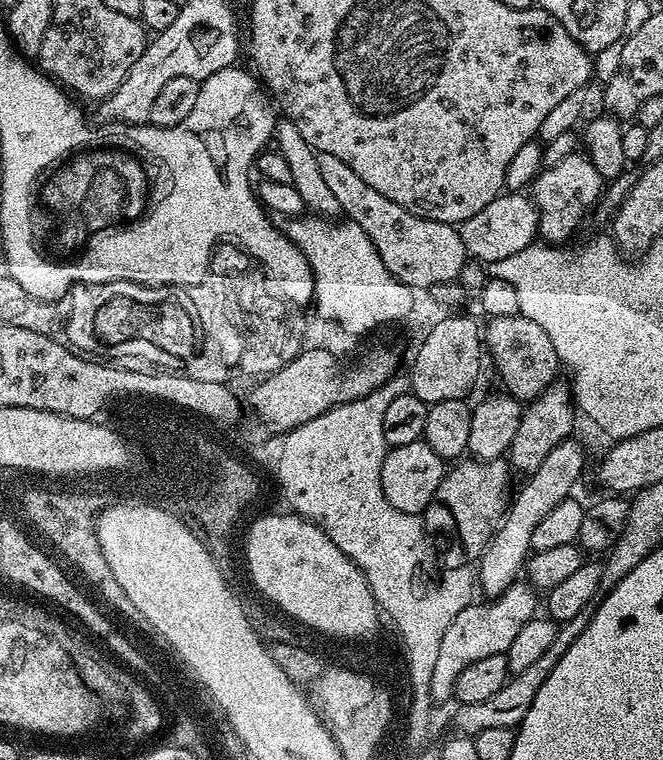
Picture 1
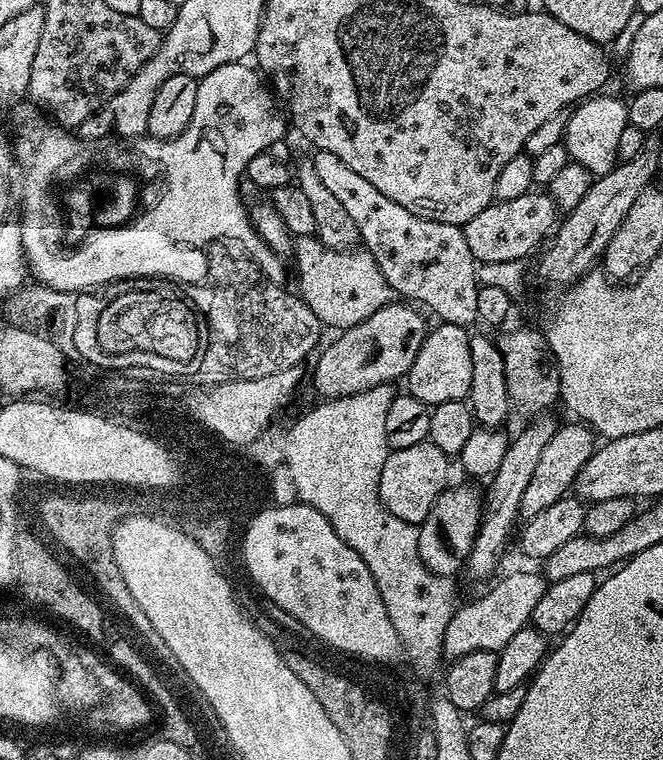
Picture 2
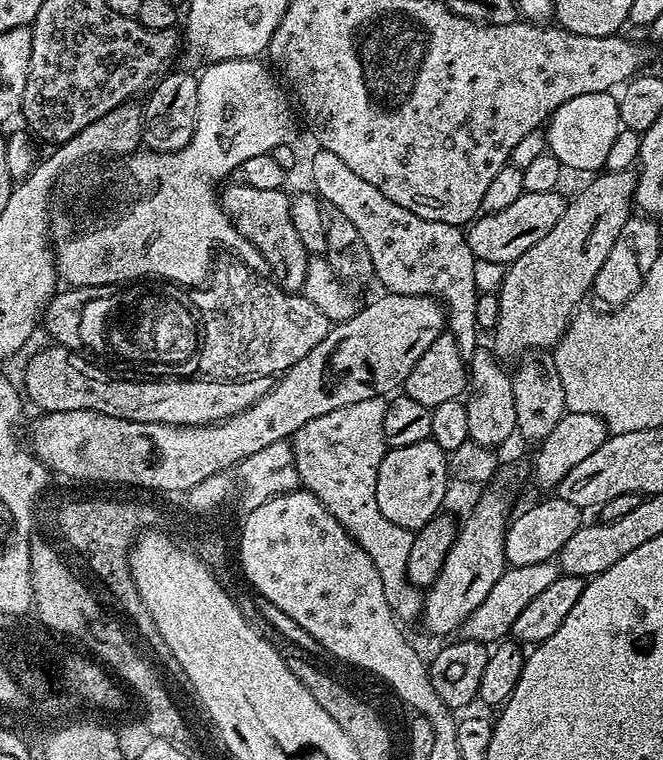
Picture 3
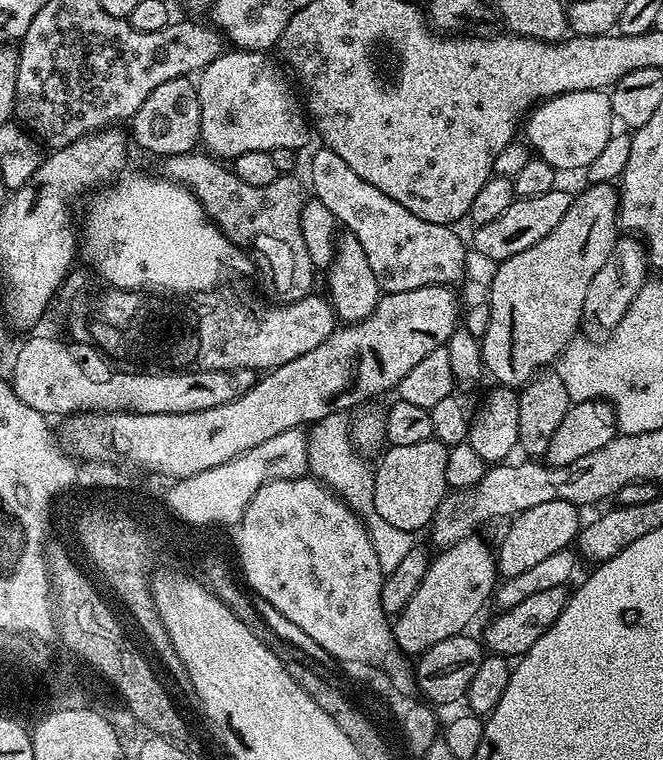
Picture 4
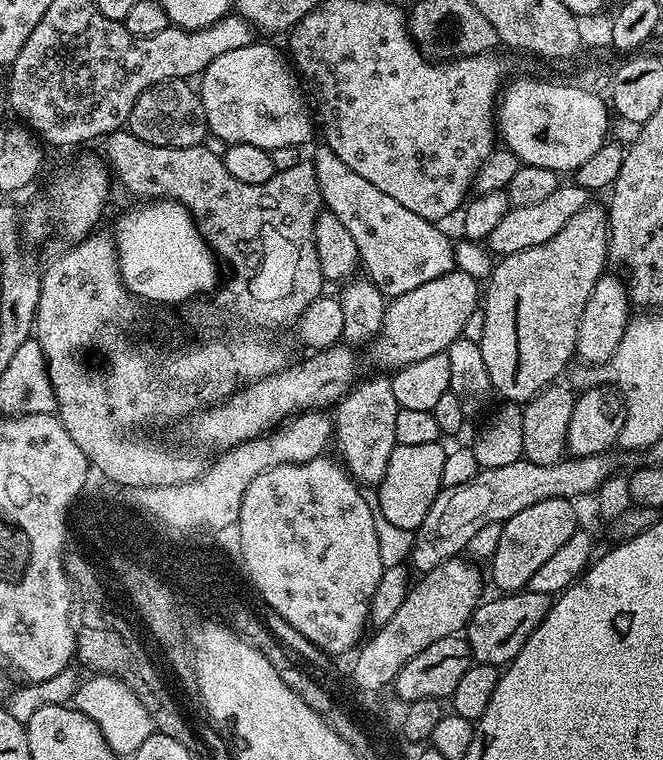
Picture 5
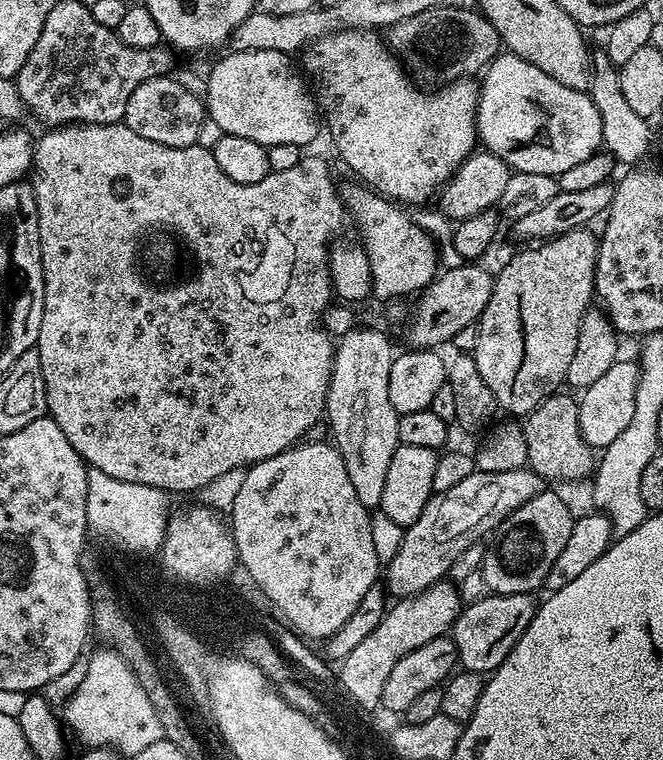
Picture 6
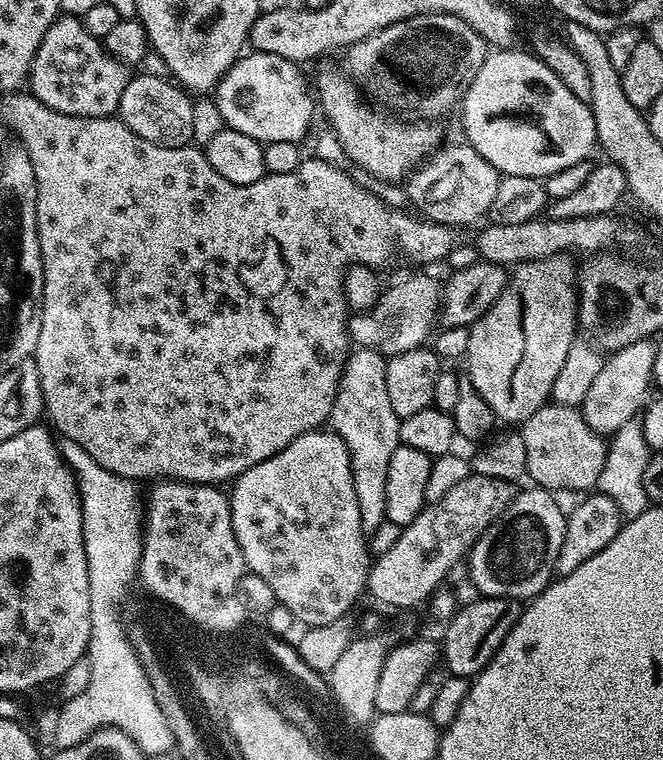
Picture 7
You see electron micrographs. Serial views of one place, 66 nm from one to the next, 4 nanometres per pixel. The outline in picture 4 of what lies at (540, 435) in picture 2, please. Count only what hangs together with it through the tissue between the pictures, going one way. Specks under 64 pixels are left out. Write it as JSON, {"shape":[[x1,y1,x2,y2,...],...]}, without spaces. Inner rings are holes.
{"shape":[[480,534,467,536,454,546,437,551,431,557,428,569,418,586,418,590,414,590,412,598,406,602,406,606,395,617,392,624,392,636,396,639,396,647,400,649,401,653,416,658,430,646,438,646,438,642,446,642,446,638,461,635,467,629,464,627,483,610,484,603,487,600,489,603,493,599,497,587,496,554,493,545,488,545,480,537]]}

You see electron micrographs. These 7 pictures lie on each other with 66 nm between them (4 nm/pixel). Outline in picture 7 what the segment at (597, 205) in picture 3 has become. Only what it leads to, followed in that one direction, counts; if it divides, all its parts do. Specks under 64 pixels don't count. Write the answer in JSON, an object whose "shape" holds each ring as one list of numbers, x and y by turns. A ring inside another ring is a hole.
{"shape":[[551,256,545,260,531,260,525,264,515,265,511,269,508,285,502,294,468,328,470,346,466,346,463,363,468,363,466,379,472,383,474,390,482,394,486,406,496,415,497,421,508,426,520,426,534,410,549,403,552,387,558,373,566,363,566,354,570,354,572,345,578,340,578,321,576,319,576,302,578,299,578,268,572,265,573,257]]}

